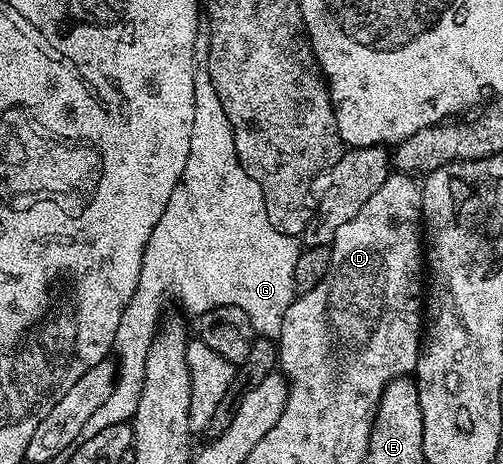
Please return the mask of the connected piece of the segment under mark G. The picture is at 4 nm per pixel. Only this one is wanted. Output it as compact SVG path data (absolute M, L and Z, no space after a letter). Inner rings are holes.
M202 21L194 37L194 125L190 129L190 154L186 156L186 169L182 169L182 177L178 185L174 185L174 193L170 193L170 201L166 204L158 225L154 225L150 241L146 241L146 249L142 253L142 273L138 273L138 289L134 289L134 297L130 297L130 305L126 305L122 321L118 321L114 344L114 359L118 364L114 391L96 410L94 417L90 417L86 425L82 425L81 440L94 437L94 433L102 433L102 429L110 425L129 422L138 409L138 397L142 397L142 381L146 377L146 353L150 353L150 345L162 322L160 310L168 295L173 295L192 317L222 305L241 307L246 317L250 317L250 325L257 336L276 337L282 329L286 309L290 309L298 294L294 285L294 265L298 262L301 244L297 236L278 233L278 229L270 225L262 189L258 181L254 181L254 177L250 177L250 173L242 169L242 161L238 161L232 126L210 81L209 45L208 24Z

